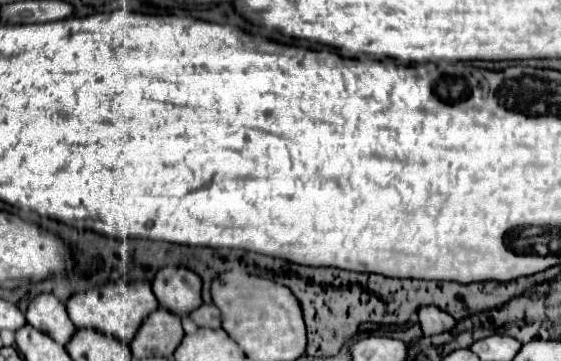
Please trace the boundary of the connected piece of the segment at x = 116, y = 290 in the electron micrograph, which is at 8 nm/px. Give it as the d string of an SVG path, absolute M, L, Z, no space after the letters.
M111 281L103 285L95 285L87 291L73 293L65 301L65 309L69 313L69 319L75 323L75 327L89 327L89 329L99 329L103 333L109 333L123 343L131 343L137 327L141 321L157 309L157 299L151 291L149 281Z

